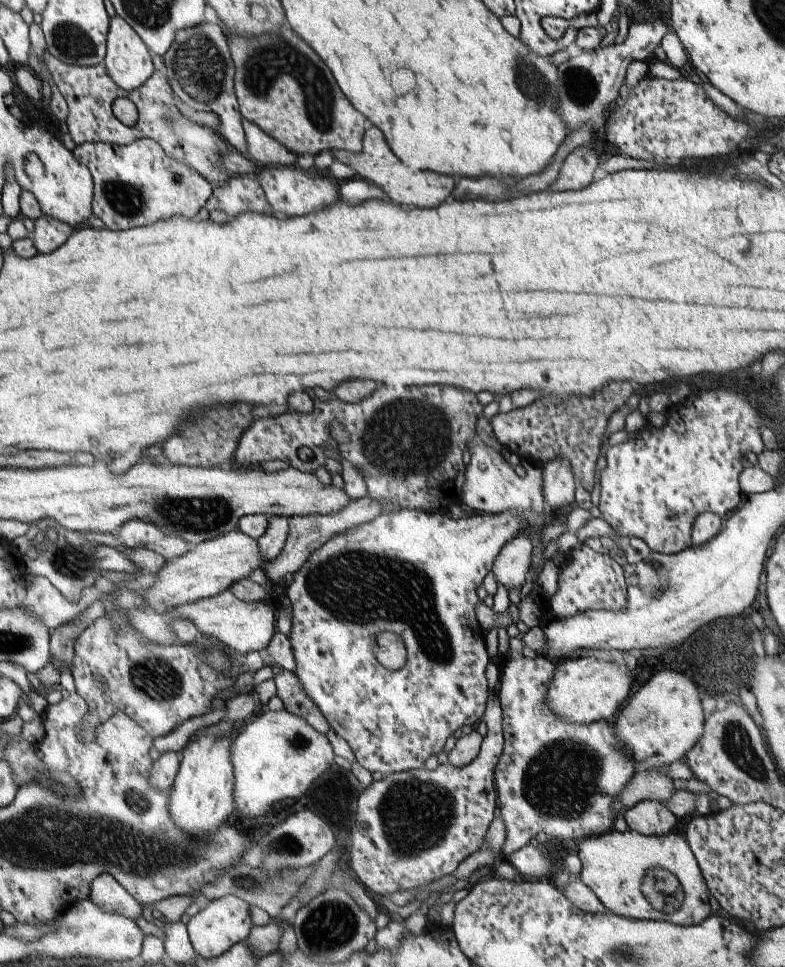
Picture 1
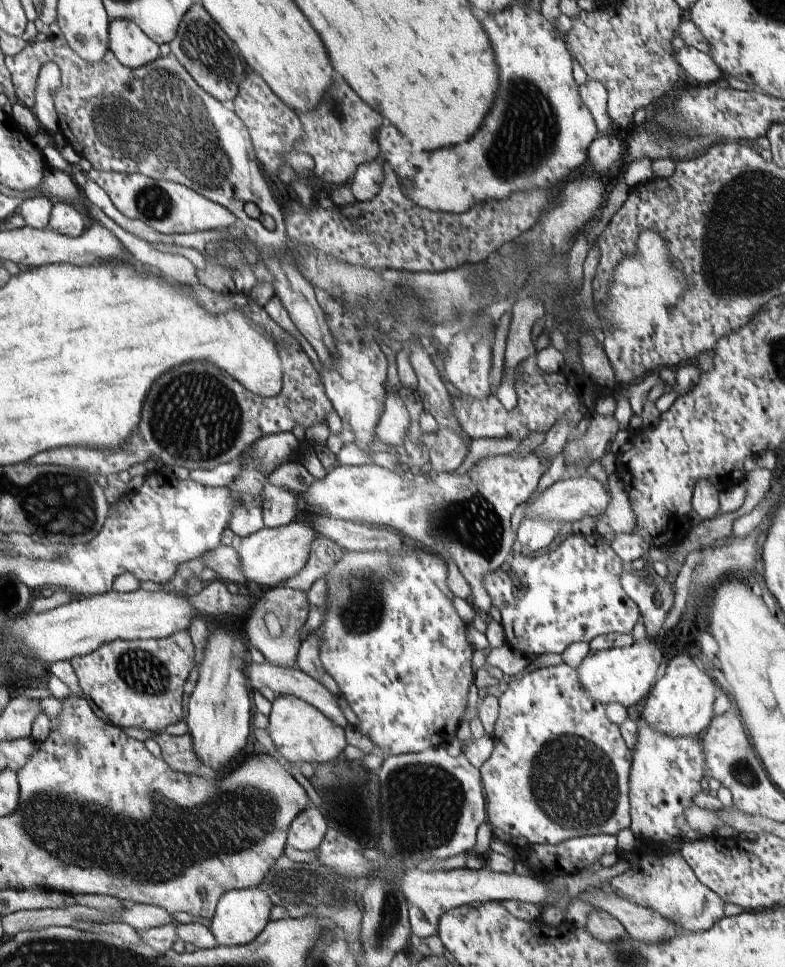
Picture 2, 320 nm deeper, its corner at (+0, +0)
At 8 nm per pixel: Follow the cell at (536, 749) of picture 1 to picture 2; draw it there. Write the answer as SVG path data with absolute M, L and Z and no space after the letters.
M568 663L559 666L538 668L537 670L524 671L520 679L512 679L508 683L506 692L500 693L500 713L492 733L494 749L492 755L479 769L483 778L483 790L487 800L487 822L492 828L498 828L509 835L515 846L536 844L556 845L576 837L587 835L610 834L618 835L622 830L631 826L630 817L630 768L632 768L632 754L620 734L619 726L612 724L606 716L605 706L596 703L588 696L588 692L581 688L579 673L570 668Z

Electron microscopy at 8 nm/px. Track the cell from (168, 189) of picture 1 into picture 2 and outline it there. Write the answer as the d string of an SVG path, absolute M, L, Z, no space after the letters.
M91 168L84 175L95 182L110 198L112 204L121 214L132 220L140 220L153 230L162 234L196 233L204 230L231 228L237 217L223 205L208 200L202 193L187 188L183 183L168 181L167 179L152 179L140 175L135 170L131 174L122 172L104 172Z

